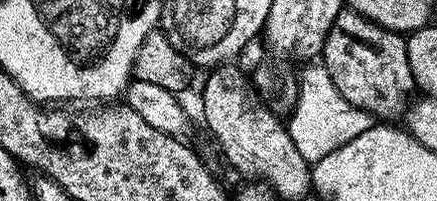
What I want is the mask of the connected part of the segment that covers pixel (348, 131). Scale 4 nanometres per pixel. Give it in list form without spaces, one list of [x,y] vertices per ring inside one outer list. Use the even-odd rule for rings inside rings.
[[[306,65],[302,71],[302,76],[297,76],[296,86],[298,98],[294,100],[292,110],[289,112],[288,126],[292,141],[296,141],[296,149],[300,149],[300,157],[304,157],[306,162],[313,165],[332,149],[343,147],[352,141],[352,137],[358,137],[364,133],[364,129],[372,126],[372,116],[362,108],[349,104],[340,95],[332,79],[328,75],[328,69],[323,65]]]

